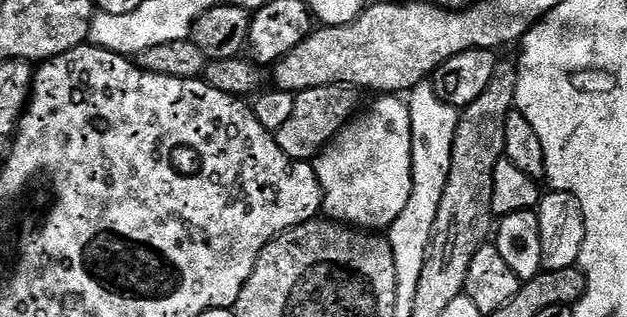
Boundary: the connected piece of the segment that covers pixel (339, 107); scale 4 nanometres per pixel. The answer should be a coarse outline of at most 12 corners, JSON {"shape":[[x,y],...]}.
{"shape":[[316,87],[294,98],[280,151],[313,162],[359,112],[359,90]]}

